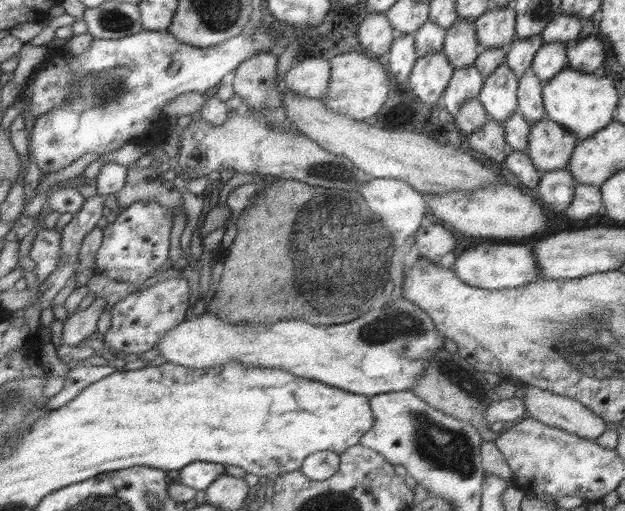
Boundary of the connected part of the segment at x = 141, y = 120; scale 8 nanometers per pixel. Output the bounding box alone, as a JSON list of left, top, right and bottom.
[28,29,271,174]

